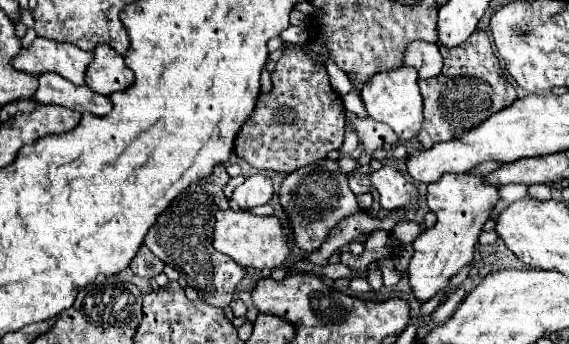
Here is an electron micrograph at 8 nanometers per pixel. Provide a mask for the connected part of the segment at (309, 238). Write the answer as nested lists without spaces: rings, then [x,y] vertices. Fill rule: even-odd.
[[[326,158],[290,172],[280,188],[280,204],[284,206],[284,210],[290,210],[290,224],[296,238],[296,248],[300,248],[302,252],[318,250],[328,232],[342,218],[354,212],[364,212],[356,206],[356,198],[348,188],[348,178],[338,172],[338,162]],[[300,222],[306,222],[306,226],[302,226]]]

